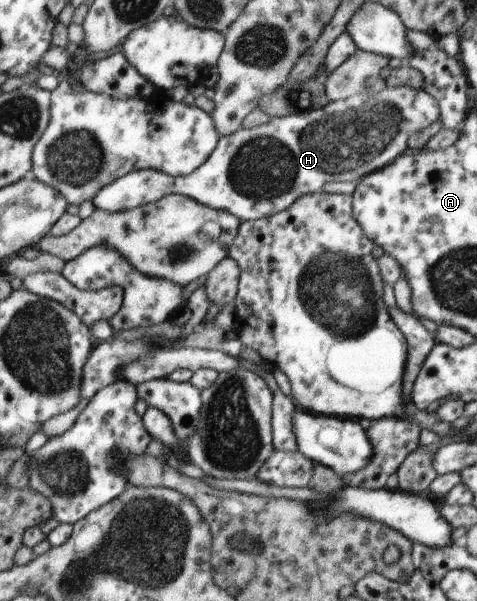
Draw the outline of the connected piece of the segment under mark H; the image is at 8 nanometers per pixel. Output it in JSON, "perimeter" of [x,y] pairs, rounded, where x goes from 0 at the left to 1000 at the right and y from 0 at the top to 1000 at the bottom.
{"perimeter":[[[809,143],[795,153],[740,158],[730,165],[690,168],[675,181],[633,191],[572,195],[566,205],[528,215],[503,213],[495,221],[461,226],[453,248],[436,268],[407,288],[356,295],[331,283],[275,285],[218,309],[195,331],[197,344],[241,356],[294,341],[335,334],[356,323],[382,323],[440,348],[478,351],[505,369],[574,358],[612,341],[629,324],[671,319],[692,301],[746,301],[809,275],[855,246],[855,233],[872,220],[906,208],[922,195],[920,171],[885,146],[860,143]]]}

